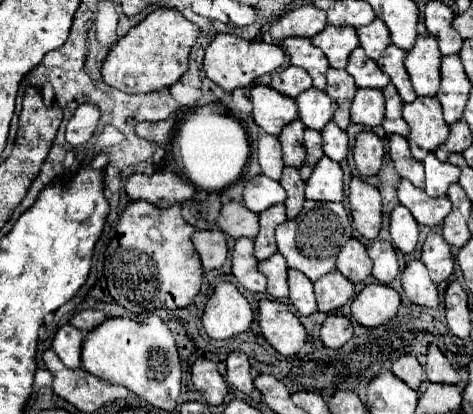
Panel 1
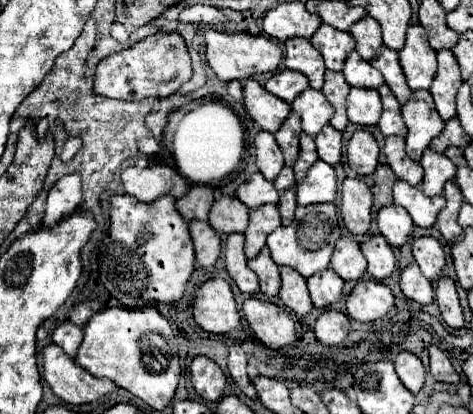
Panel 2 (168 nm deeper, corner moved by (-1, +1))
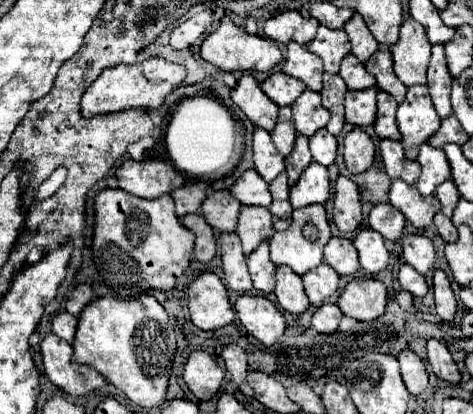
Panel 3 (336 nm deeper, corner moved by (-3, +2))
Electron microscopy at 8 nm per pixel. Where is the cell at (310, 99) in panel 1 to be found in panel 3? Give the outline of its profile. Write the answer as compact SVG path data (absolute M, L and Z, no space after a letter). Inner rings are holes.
M305 90L295 104L291 104L295 132L303 136L313 136L317 130L325 128L329 122L329 112L321 106L321 94L313 90Z

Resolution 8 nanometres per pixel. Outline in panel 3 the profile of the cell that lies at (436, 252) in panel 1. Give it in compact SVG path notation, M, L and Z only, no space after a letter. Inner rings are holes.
M409 234L401 242L403 246L403 260L411 264L419 274L427 274L433 266L435 250L433 242L421 234Z

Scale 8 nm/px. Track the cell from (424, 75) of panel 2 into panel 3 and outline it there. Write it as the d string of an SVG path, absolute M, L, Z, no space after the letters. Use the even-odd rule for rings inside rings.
M405 18L399 30L399 40L389 46L393 56L393 70L405 86L427 82L427 64L431 56L431 44L427 42L423 26L413 18Z

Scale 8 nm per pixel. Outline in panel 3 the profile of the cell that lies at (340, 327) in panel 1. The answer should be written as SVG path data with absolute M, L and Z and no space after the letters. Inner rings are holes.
M323 304L313 314L311 328L315 328L317 332L323 332L323 334L333 334L333 332L337 332L341 316L343 314L341 314L341 310L339 310L337 304Z

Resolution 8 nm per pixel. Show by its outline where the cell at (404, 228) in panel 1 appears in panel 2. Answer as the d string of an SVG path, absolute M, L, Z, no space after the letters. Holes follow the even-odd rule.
M399 205L383 207L377 215L377 227L393 247L405 245L413 235L413 221L409 213Z

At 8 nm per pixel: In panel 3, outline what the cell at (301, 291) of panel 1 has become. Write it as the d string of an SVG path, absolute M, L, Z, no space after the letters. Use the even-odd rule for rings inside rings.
M277 266L275 274L275 296L283 310L291 314L301 314L309 308L309 298L303 290L301 276L297 276L289 266Z

